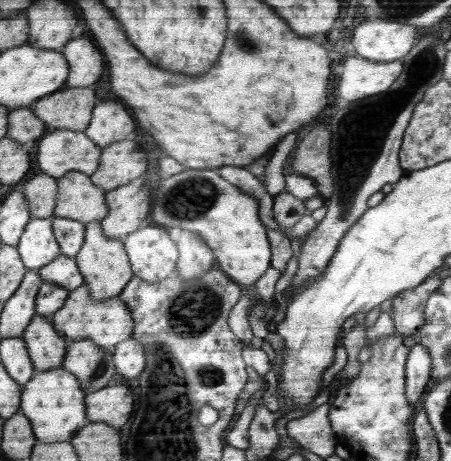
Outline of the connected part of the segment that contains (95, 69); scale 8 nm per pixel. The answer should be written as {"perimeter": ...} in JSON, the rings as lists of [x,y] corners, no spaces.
{"perimeter":[[[83,30],[76,39],[68,42],[60,51],[70,62],[70,74],[65,82],[68,88],[90,87],[96,82],[104,70],[103,52],[96,48],[96,44],[90,38],[84,38],[86,32]]]}

